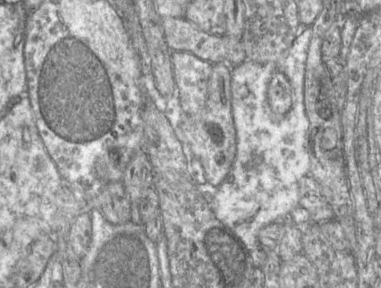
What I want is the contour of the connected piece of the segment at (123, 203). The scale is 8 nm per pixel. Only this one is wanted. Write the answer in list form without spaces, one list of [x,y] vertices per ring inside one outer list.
[[[123,181],[108,183],[98,196],[98,208],[112,224],[131,221],[131,201]]]

